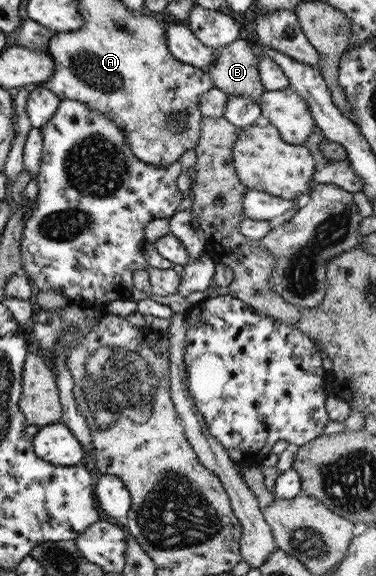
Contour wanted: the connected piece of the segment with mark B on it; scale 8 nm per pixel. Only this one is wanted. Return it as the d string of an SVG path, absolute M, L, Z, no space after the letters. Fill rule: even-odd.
M235 39L216 49L216 53L217 61L207 70L215 87L228 95L244 95L259 103L266 89L258 73L259 59L246 40Z

